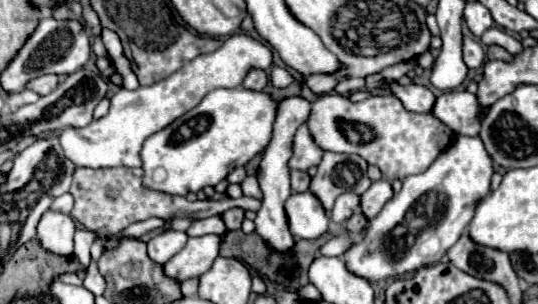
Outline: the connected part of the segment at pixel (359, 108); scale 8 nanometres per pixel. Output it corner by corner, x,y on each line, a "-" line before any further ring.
335,93
323,95
311,107
309,129
323,151
361,155
367,163
377,165
387,181
425,171
455,137
437,117
431,113
411,113
393,95
373,95
359,103
351,103

